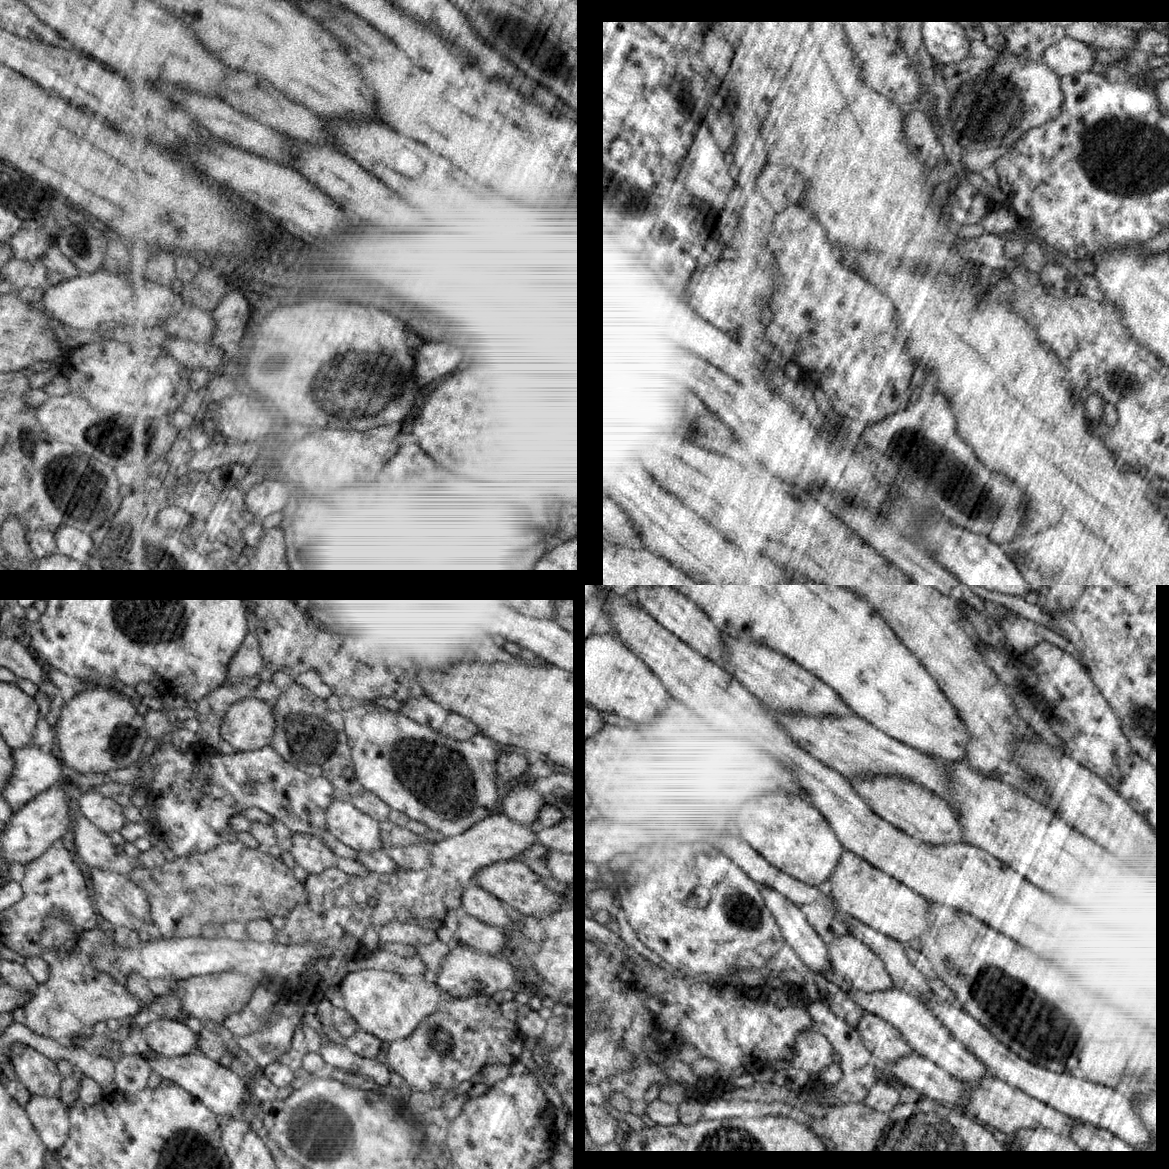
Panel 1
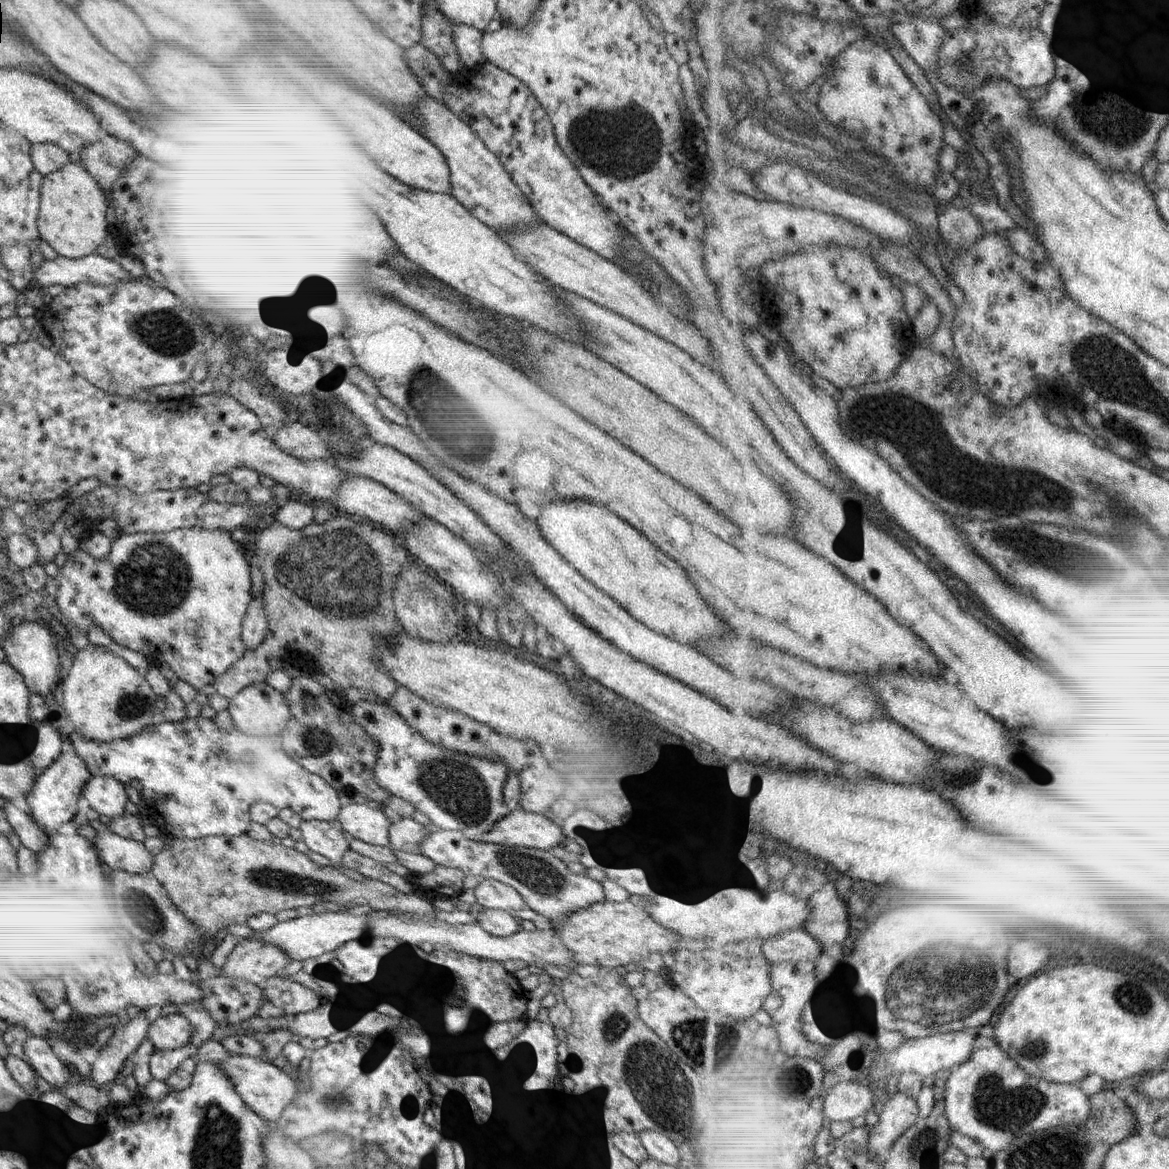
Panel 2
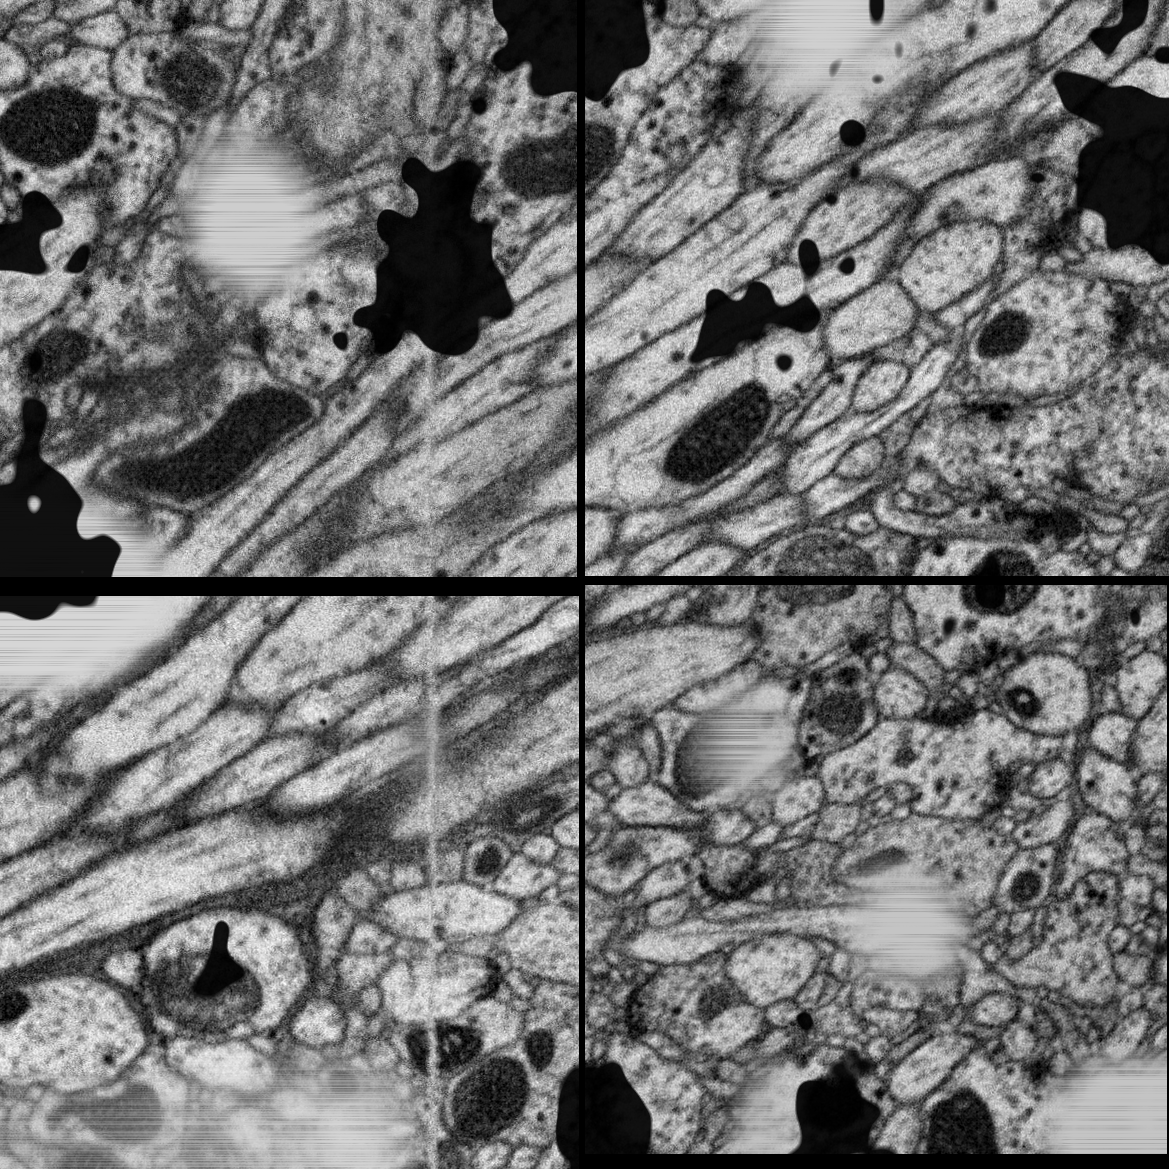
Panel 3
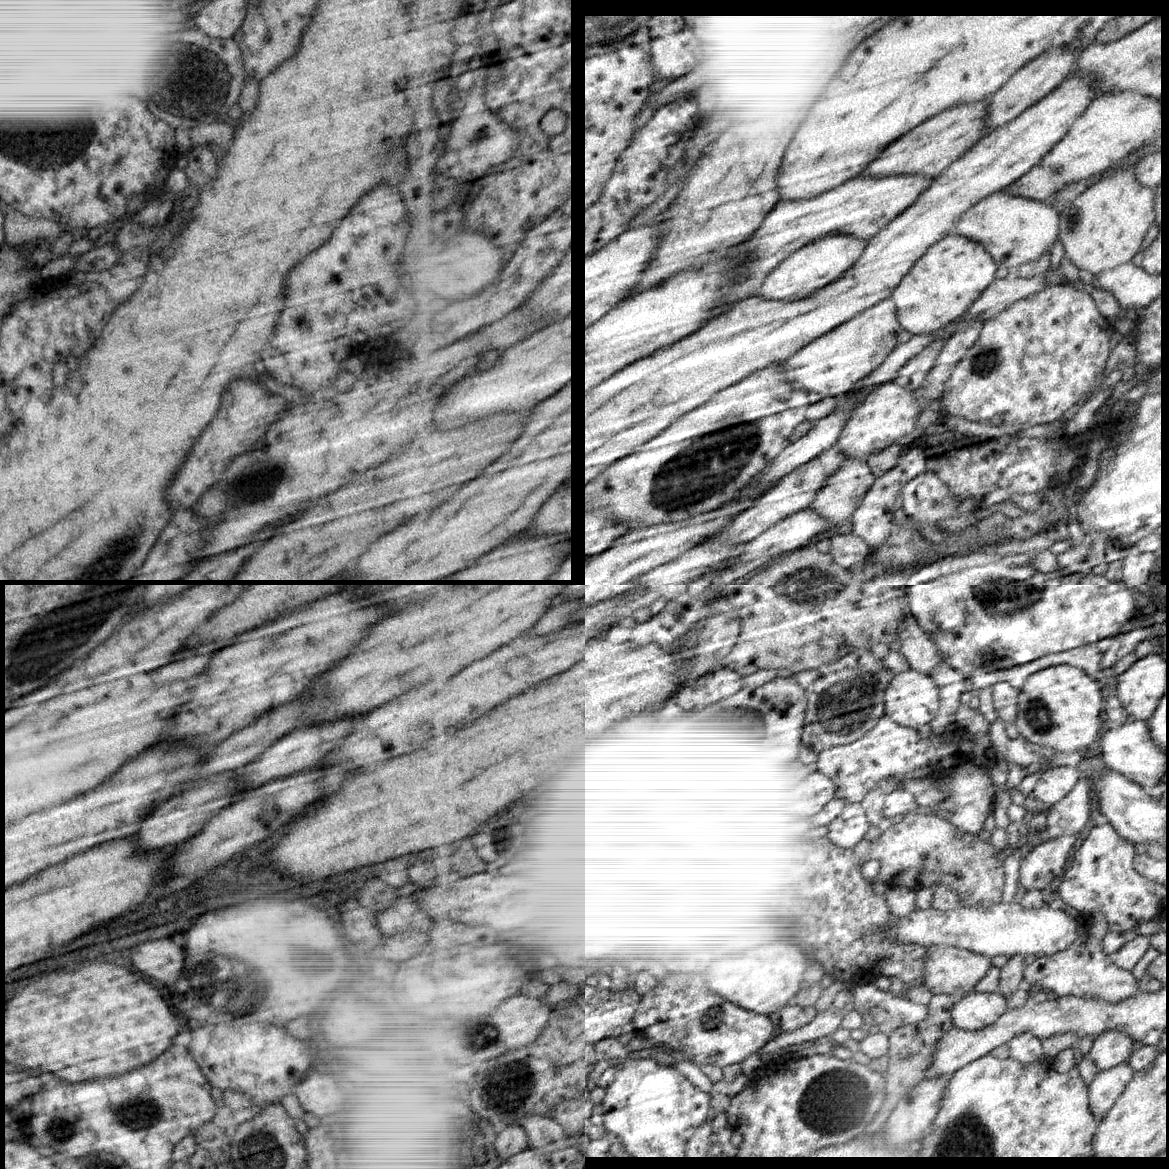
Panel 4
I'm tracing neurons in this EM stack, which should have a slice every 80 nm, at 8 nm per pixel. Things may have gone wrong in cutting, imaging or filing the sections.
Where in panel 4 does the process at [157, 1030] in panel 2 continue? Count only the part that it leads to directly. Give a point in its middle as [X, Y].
[977, 1011]

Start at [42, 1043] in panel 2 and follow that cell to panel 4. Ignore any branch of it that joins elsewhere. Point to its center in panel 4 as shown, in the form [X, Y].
[1113, 1048]

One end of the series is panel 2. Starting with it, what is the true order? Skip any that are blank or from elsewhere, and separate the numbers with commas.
2, 3, 1, 4

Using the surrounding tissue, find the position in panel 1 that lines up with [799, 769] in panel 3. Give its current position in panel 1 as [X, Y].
[355, 799]

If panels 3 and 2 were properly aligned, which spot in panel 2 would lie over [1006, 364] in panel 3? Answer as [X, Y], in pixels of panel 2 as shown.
[164, 359]

